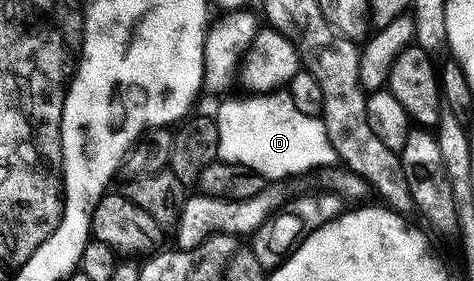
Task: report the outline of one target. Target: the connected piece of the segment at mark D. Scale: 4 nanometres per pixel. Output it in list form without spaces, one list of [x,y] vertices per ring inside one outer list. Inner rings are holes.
[[[287,91],[244,95],[241,101],[224,101],[214,111],[214,118],[218,127],[217,158],[230,164],[240,164],[269,182],[280,183],[285,180],[283,177],[296,177],[299,173],[310,172],[311,169],[316,171],[321,167],[337,164],[338,158],[326,135],[323,120],[319,116],[311,117],[298,111]]]

